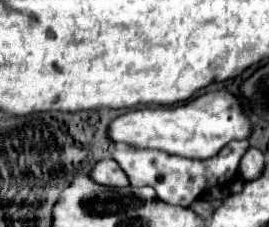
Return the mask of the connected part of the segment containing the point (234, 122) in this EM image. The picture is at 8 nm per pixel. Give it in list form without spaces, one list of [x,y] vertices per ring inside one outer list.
[[[224,89],[204,93],[196,99],[190,99],[184,105],[134,109],[110,123],[110,139],[116,143],[130,143],[134,147],[158,149],[188,159],[210,159],[232,139],[248,139],[250,135],[252,135],[250,117],[244,113],[240,101]]]

